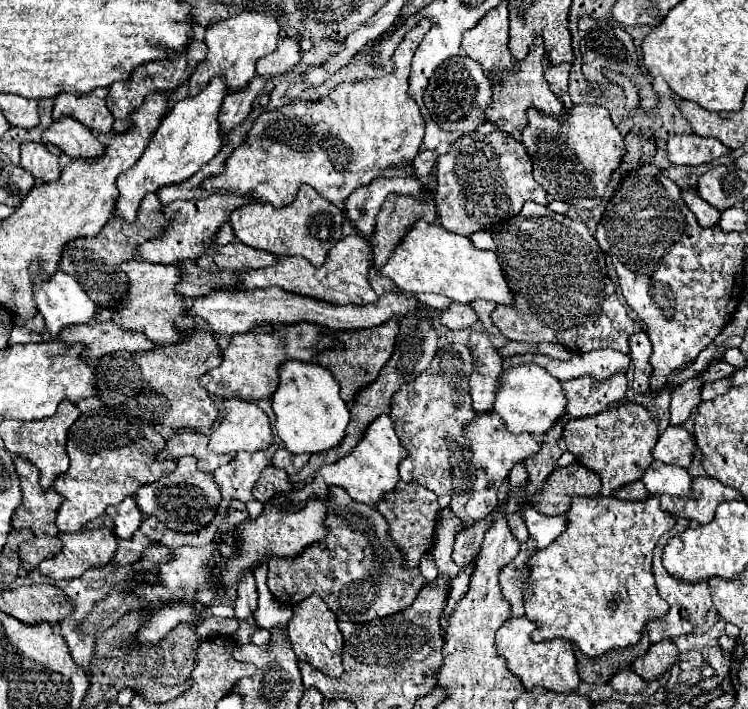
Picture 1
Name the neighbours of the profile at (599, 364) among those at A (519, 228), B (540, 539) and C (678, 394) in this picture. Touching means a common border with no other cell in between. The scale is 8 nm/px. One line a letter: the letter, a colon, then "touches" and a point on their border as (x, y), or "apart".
A: touches (601, 349)
B: apart
C: apart

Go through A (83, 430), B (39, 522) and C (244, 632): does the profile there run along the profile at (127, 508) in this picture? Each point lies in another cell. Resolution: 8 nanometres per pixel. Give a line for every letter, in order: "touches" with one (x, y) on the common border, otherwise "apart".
A: touches (118, 503)
B: apart
C: apart

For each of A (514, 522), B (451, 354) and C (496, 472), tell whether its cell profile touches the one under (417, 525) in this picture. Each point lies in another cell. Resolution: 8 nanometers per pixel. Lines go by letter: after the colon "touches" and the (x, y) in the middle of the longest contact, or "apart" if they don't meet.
A: apart
B: touches (420, 485)
C: apart

